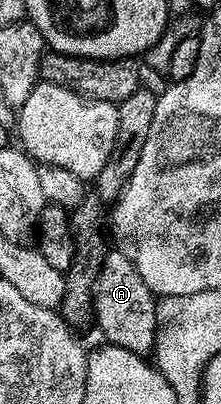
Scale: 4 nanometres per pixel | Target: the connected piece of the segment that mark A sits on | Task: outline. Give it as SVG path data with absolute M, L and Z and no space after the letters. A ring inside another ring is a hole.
M117 249L107 250L106 260L100 269L100 277L94 286L94 318L96 327L102 330L107 344L131 351L143 357L155 350L160 334L158 318L159 300L154 291L144 285L144 277L136 273L136 265Z

